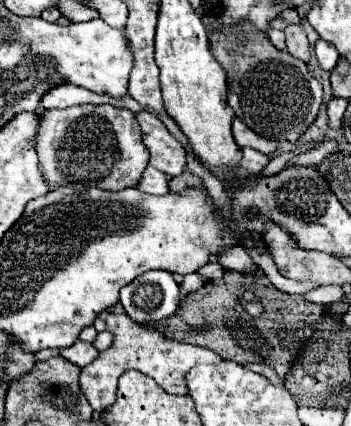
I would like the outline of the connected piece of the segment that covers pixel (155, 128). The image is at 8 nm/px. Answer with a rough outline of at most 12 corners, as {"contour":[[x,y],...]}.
{"contour":[[150,111],[136,113],[150,165],[166,175],[186,167],[184,147]]}

